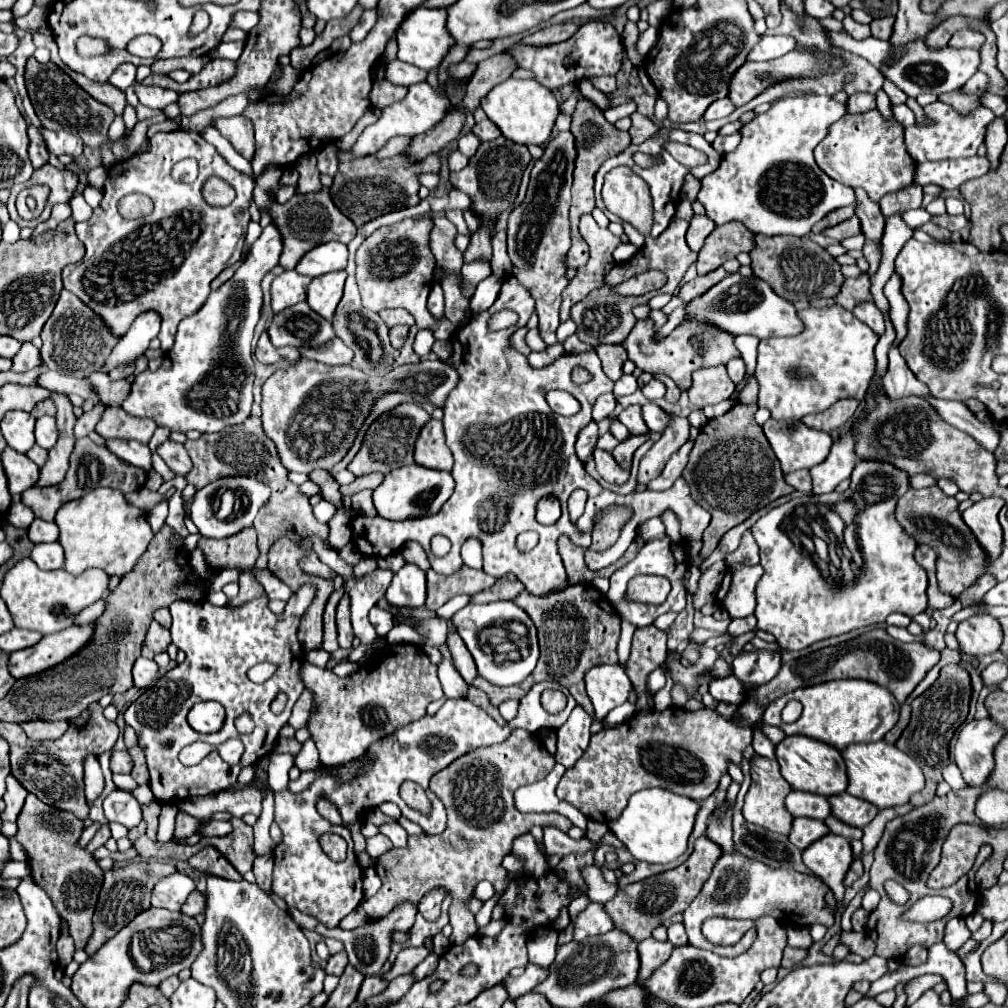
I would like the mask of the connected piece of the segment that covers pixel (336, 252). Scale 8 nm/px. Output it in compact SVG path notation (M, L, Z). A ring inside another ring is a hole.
M329 241L313 247L295 267L301 275L319 277L331 271L341 271L347 265L347 245L339 241Z

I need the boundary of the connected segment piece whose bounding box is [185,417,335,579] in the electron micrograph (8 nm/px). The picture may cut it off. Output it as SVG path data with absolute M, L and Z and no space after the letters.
M247 417L237 427L229 427L219 433L201 435L197 441L187 439L185 449L193 461L193 469L185 475L185 479L187 479L187 483L195 485L197 489L203 489L205 485L209 485L209 481L215 481L219 477L239 477L239 475L257 477L259 481L265 481L265 485L269 485L271 497L259 509L259 513L255 517L255 531L259 537L259 551L261 551L261 555L255 563L255 569L267 569L269 547L279 537L289 537L307 553L301 557L300 561L301 569L305 573L325 577L325 579L335 579L335 573L331 573L331 569L327 565L321 565L321 561L317 561L317 553L313 553L313 549L309 549L309 533L317 533L317 537L321 537L321 541L325 541L325 545L329 545L329 549L333 549L329 543L329 527L315 519L313 507L309 503L309 495L301 493L299 485L289 481L289 471L281 465L273 441L269 437L265 437L261 419Z

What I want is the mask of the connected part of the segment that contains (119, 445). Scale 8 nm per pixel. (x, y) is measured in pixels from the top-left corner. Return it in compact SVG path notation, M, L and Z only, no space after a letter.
M107 441L107 447L111 453L115 453L117 457L125 459L127 463L139 467L139 469L145 469L145 471L151 471L151 449L143 443L137 443L137 441Z

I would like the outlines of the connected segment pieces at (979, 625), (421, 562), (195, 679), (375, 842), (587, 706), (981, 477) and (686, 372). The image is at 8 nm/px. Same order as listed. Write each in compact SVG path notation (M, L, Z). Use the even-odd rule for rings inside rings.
M975 615L961 621L961 625L955 631L955 637L959 641L959 653L985 657L999 649L1003 641L1003 631L995 617Z
M409 543L409 547L401 547L401 555L409 563L417 563L419 567L427 567L427 555L421 549L421 545L417 545L417 543Z
M301 587L297 593L293 593L293 597L287 601L287 607L281 615L275 615L271 613L269 609L269 597L267 595L261 595L253 601L247 601L239 607L217 607L217 605L211 605L207 599L205 601L175 601L171 605L171 617L173 617L173 623L171 623L171 639L173 643L185 651L185 661L179 663L175 669L171 669L167 675L163 675L153 687L145 689L137 701L133 701L127 711L125 711L125 723L131 725L139 737L139 747L145 751L147 755L147 763L149 763L149 771L151 771L151 791L155 795L155 799L159 799L161 803L171 803L175 799L187 799L187 797L197 797L197 795L211 795L211 793L219 793L219 791L225 791L229 789L237 777L239 777L239 771L241 767L245 765L253 765L255 761L259 761L261 757L269 755L273 751L273 745L277 741L277 735L279 731L287 725L287 719L291 715L291 707L295 705L295 701L301 697L301 693L305 691L305 683L301 681L301 665L305 661L305 651L301 649L301 643L297 639L297 629L299 629L299 619L301 615L305 613L305 609L309 607L311 599L313 599L313 593L315 589L313 587ZM199 621L207 621L207 629L201 631L199 629ZM257 663L271 663L277 667L275 675L265 681L263 685L257 685L253 681L249 681L247 677L247 671L257 665ZM279 691L285 691L289 701L287 701L287 707L285 711L277 717L271 713L269 705L271 701L275 699L275 695ZM199 701L219 701L225 711L227 711L227 717L225 717L225 725L221 731L217 733L211 733L211 735L201 735L201 733L195 733L191 729L191 725L187 723L187 713L189 709L199 703ZM243 713L249 713L255 721L255 731L251 735L241 735L233 721L235 717L243 715ZM227 739L239 739L245 747L243 755L241 755L241 761L237 765L229 765L221 759L219 751L211 751L201 763L197 765L183 765L179 761L179 751L195 741L205 741L205 743L211 743L211 745L221 745L225 743Z
M377 833L375 837L367 839L367 853L371 857L379 857L379 855L383 855L389 849L393 849L393 843L383 833Z
M579 583L547 597L533 597L531 593L523 591L513 601L527 611L539 633L541 657L535 667L539 681L561 683L575 695L577 703L585 711L593 711L591 701L585 693L585 673L603 663L617 663L617 641L621 631L619 615L607 597L591 583Z
M881 395L877 407L879 409L871 411L865 423L859 425L859 437L855 445L859 459L887 461L911 475L929 473L937 479L947 477L953 479L965 493L979 491L981 495L989 495L989 491L993 491L991 495L999 495L1003 491L995 473L995 455L983 449L961 429L943 421L929 401L921 397L909 397L889 403L887 397Z
M649 319L637 321L629 337L623 341L623 347L627 349L629 359L643 371L649 373L665 373L671 377L679 389L689 389L691 385L691 373L699 367L713 367L713 365L725 365L729 359L739 357L739 351L733 345L733 335L719 331L713 325L705 323L687 323L673 329L667 337L661 341L653 341L655 327Z

